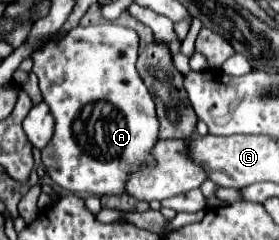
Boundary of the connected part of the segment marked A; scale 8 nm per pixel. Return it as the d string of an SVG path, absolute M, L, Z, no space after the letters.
M103 23L75 27L63 39L49 39L31 53L33 73L39 79L43 101L51 107L55 117L55 133L47 147L41 149L41 159L49 177L59 187L73 193L93 193L99 197L123 195L129 173L137 171L143 161L153 165L149 151L153 143L157 143L159 127L153 97L135 69L138 50L139 35L133 29L117 23Z

